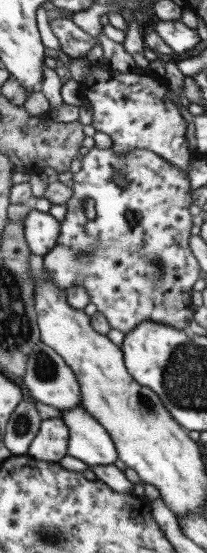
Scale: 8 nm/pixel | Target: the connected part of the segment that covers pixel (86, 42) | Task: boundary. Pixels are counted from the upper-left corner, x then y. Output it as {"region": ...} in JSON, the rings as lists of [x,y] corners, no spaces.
{"region":[[[53,19],[49,25],[54,37],[58,40],[59,51],[64,58],[82,58],[88,50],[97,45],[97,41],[91,35],[76,27],[68,19]]]}

